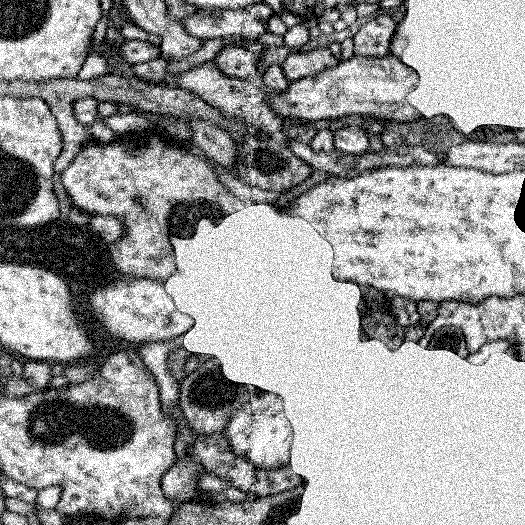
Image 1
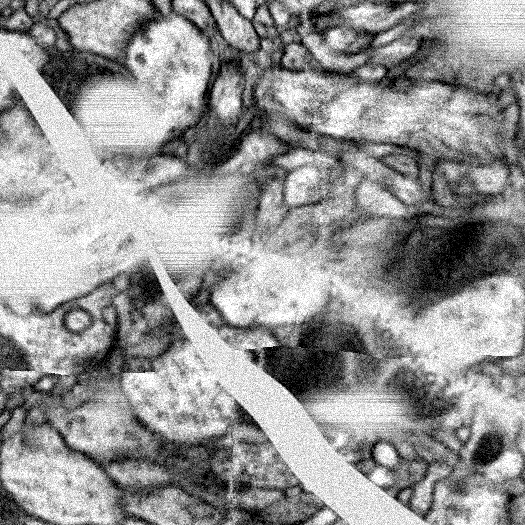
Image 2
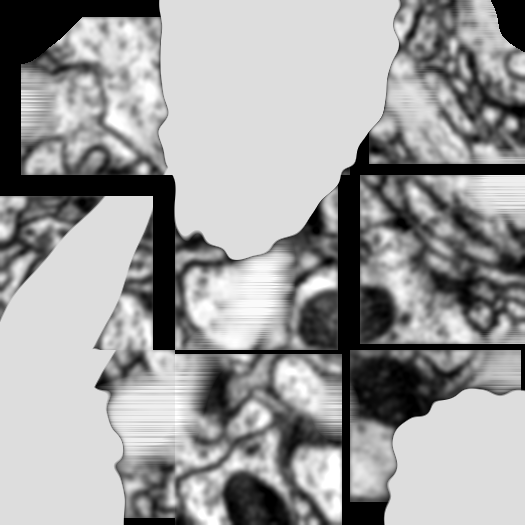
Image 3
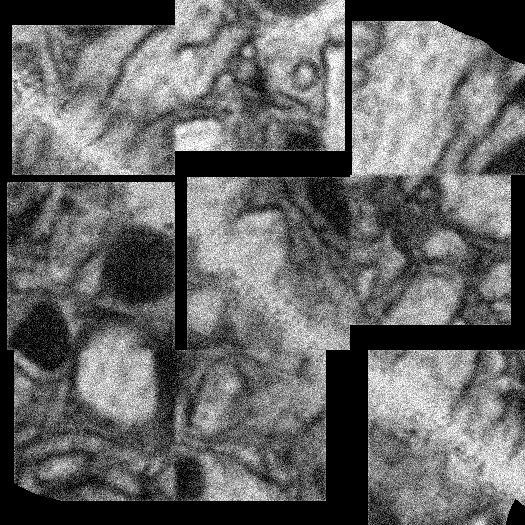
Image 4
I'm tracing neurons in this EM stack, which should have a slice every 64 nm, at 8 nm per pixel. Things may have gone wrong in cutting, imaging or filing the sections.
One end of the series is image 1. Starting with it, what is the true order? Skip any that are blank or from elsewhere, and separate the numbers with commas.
1, 3, 4, 2

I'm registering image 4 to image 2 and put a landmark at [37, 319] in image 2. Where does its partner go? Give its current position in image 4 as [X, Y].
[322, 42]

